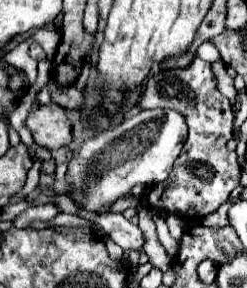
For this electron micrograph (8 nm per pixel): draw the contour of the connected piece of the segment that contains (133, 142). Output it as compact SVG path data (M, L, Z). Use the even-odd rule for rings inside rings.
M142 110L88 138L80 152L68 162L68 196L80 210L96 214L102 206L126 196L136 184L152 186L164 182L178 158L188 128L176 110Z

